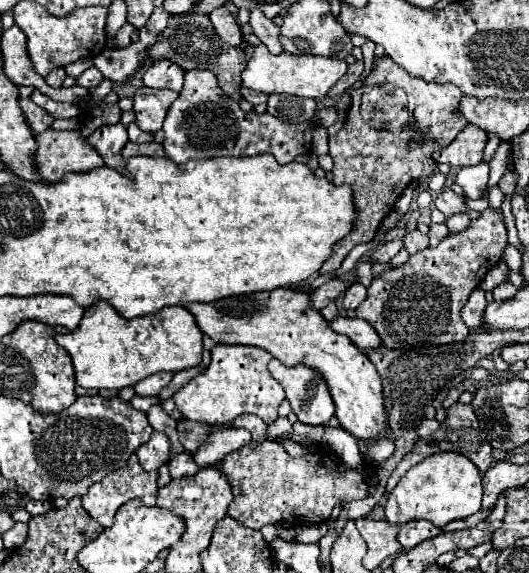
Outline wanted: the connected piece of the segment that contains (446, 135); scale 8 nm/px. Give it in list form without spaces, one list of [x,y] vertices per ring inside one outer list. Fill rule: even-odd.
[[[382,55],[382,57],[374,59],[374,69],[364,79],[364,85],[358,89],[356,99],[352,99],[342,129],[338,131],[336,137],[330,137],[330,155],[334,159],[334,169],[332,169],[334,179],[332,179],[332,183],[334,185],[350,185],[352,197],[354,197],[354,207],[356,207],[356,219],[354,219],[352,231],[344,239],[340,239],[338,245],[334,245],[332,255],[330,255],[328,261],[324,261],[320,273],[336,271],[354,245],[372,241],[374,235],[378,233],[384,217],[388,217],[388,213],[394,209],[394,203],[398,201],[402,191],[412,181],[422,179],[422,177],[430,177],[434,173],[436,163],[432,159],[432,153],[438,151],[438,149],[444,149],[468,125],[468,121],[464,119],[464,115],[460,115],[460,109],[458,109],[460,99],[462,99],[462,91],[456,85],[426,83],[420,77],[412,77],[408,71],[404,71],[404,67],[394,63],[392,57],[388,57],[388,55]],[[386,83],[390,83],[394,87],[400,87],[406,93],[408,103],[402,103],[402,105],[396,103],[396,107],[392,105],[392,109],[388,107],[388,111],[382,111],[382,99],[366,97],[366,95],[370,95],[370,91],[374,87],[380,87],[380,85],[386,85]],[[366,103],[370,103],[370,109],[364,107]]]

